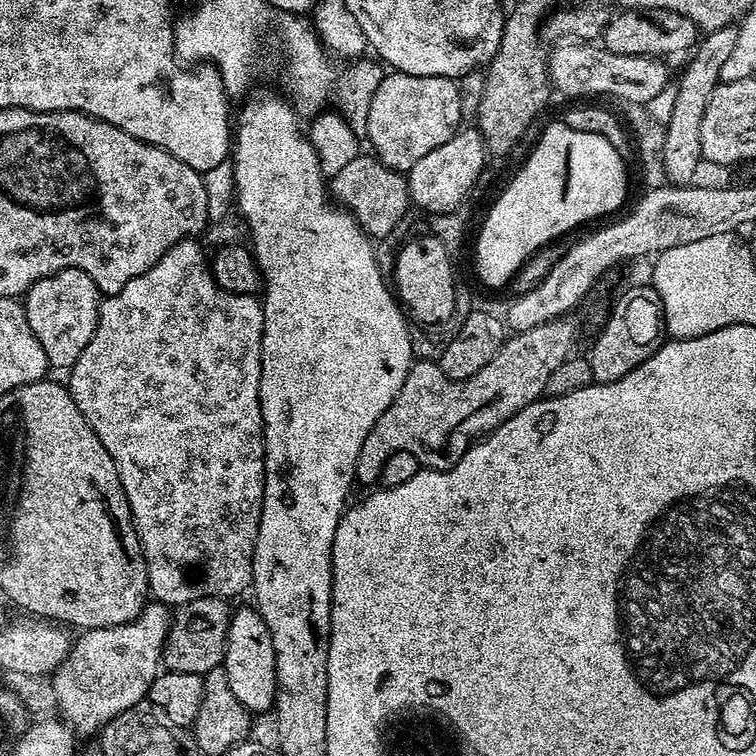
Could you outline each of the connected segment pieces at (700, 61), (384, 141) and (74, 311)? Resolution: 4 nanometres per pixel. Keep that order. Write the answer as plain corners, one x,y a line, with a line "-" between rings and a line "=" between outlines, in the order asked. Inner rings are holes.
735,23
707,33
695,45
691,53
692,61
685,66
676,84
676,97
672,100
672,109
664,124
666,142
662,150
664,174
669,185
691,185
697,179
696,171
702,165
702,114
706,114
706,102
710,102
710,94
714,94
716,85
720,83
722,65
728,61
737,42
738,27
=
393,71
385,75
384,80
370,98
369,114
366,118
368,131
367,143
372,143
371,151
377,160
395,172
406,174
418,162
418,158
426,158
430,150
442,146
442,142
450,142
450,138
461,127
460,89
455,79
447,76
411,76
405,72
=
67,268
44,276
34,282
31,290
23,297
26,322
30,322
34,338
42,342
42,350
46,350
46,358
53,369
71,370
74,362
82,358
82,350
86,350
96,329
101,299
102,294
92,279
77,268

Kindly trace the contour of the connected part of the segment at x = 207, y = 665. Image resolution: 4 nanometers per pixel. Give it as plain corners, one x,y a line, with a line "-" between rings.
207,596
179,605
171,613
172,624
168,628
168,637
164,640
163,667
169,672
206,675
210,670
224,663
226,638
233,609
228,608
229,601
218,596

